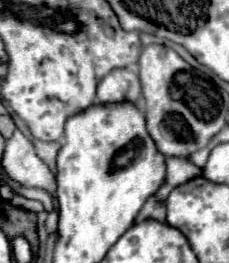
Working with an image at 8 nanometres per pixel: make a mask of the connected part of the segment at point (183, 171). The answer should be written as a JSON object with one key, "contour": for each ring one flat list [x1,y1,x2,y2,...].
{"contour":[[168,157,166,159,166,179,156,193,156,199,164,201,174,187,178,187,178,185,182,185,194,177,200,177,200,175,202,175,202,171,196,165,192,165,188,159]]}

